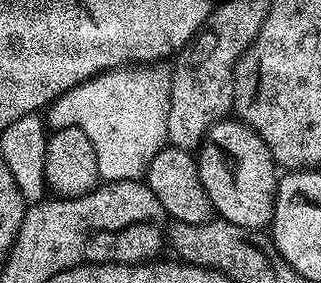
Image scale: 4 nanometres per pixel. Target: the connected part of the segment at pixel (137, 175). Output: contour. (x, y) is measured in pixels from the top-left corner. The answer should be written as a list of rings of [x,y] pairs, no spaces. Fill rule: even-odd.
[[[164,65],[114,67],[58,96],[47,108],[46,123],[52,131],[77,127],[82,129],[82,133],[86,133],[86,137],[90,137],[90,145],[94,145],[94,153],[98,157],[101,180],[109,183],[131,179],[143,180],[154,157],[168,143],[166,121],[170,113],[171,84],[171,70],[167,66],[164,68]]]

